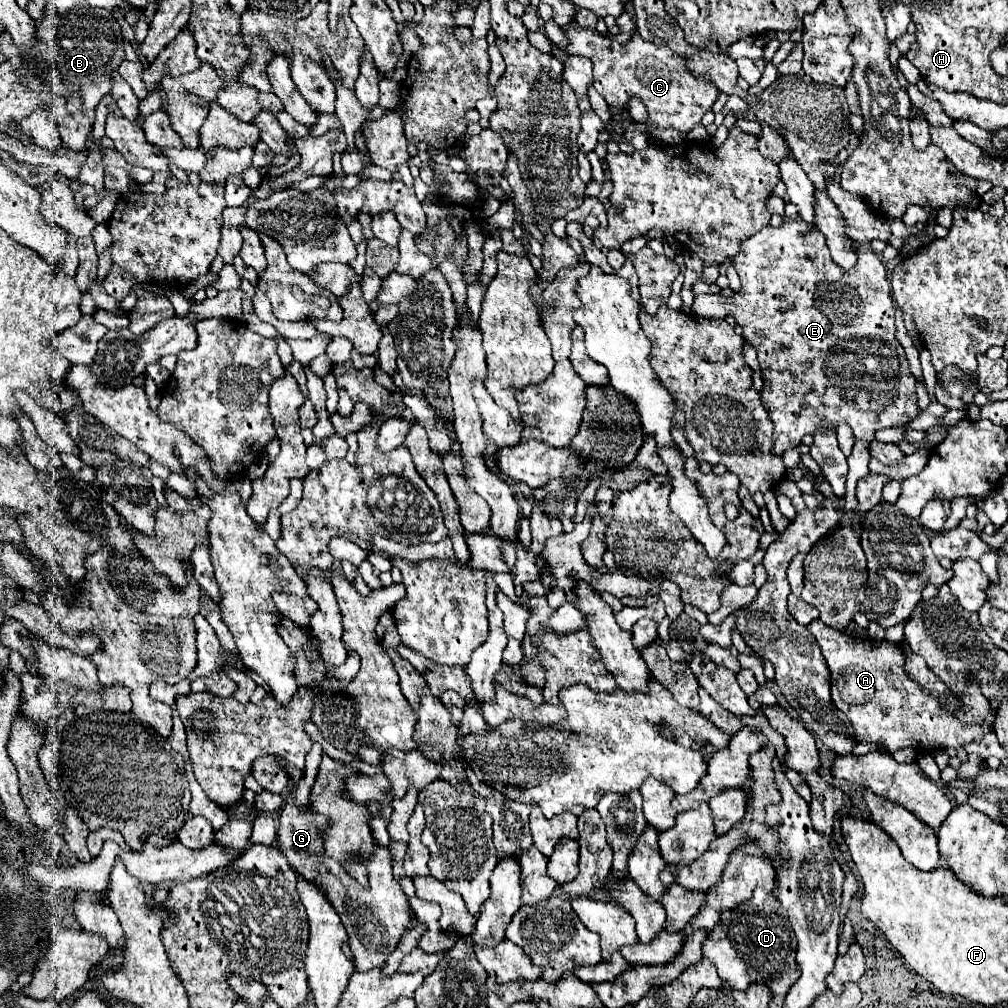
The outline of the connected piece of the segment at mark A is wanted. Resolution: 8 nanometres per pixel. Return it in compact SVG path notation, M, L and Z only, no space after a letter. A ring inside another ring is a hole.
M819 619L813 621L809 629L815 635L831 671L833 705L847 715L849 723L855 727L855 739L859 743L883 743L889 753L903 747L921 751L941 747L959 749L963 743L989 733L985 725L963 725L953 713L941 707L937 697L911 681L905 675L905 657L899 645L853 637L823 625Z

